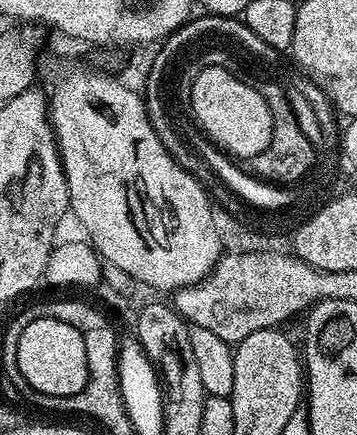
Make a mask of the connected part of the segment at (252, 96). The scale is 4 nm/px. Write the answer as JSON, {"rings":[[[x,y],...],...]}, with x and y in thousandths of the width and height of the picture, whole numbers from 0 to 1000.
{"rings":[[[571,154],[541,186],[535,271],[616,347],[672,370],[734,352],[762,322],[762,262],[734,214],[622,154]]]}

